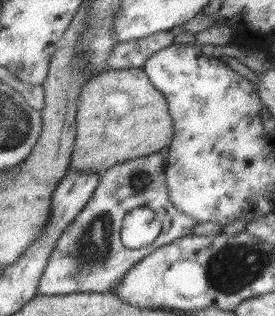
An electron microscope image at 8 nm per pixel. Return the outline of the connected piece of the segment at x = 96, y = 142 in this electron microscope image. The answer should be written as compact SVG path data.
M142 67L100 70L81 86L76 105L75 139L68 162L72 171L102 174L110 166L159 152L170 144L172 119L165 110L164 97L150 84Z

